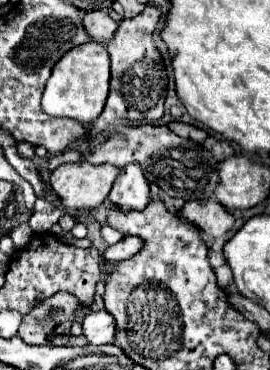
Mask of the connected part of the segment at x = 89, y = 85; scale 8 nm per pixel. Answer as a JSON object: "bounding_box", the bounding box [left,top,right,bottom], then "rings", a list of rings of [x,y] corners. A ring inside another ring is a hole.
{"bounding_box":[42,40,110,124],"rings":[[[94,40],[72,48],[66,52],[52,68],[52,76],[48,78],[42,108],[50,116],[72,118],[82,124],[92,124],[106,102],[110,82],[110,56],[104,44],[96,44]]]}

